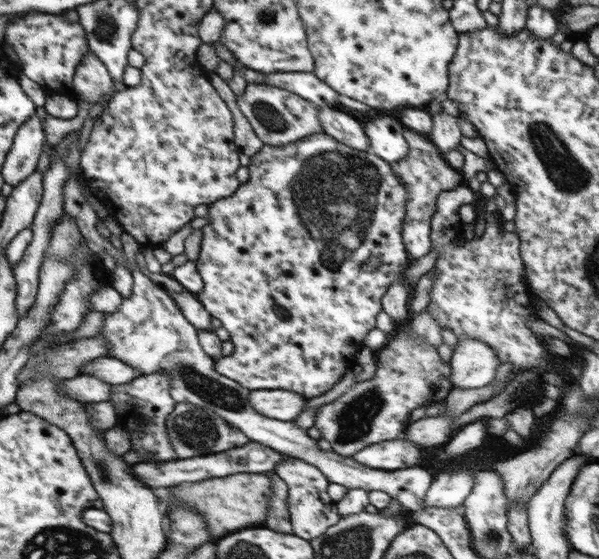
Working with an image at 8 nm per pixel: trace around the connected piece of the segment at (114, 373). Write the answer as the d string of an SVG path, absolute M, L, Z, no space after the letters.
M100 357L82 367L82 374L94 376L102 382L110 385L122 385L134 381L142 374L138 370L130 368L130 365L115 358Z

